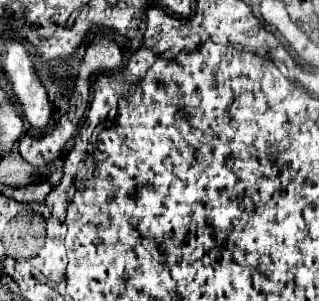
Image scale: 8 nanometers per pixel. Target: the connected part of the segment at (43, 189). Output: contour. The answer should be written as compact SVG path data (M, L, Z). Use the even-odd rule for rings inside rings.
M39 182L39 184L27 186L27 188L23 190L23 192L25 192L23 202L37 202L37 204L41 204L41 202L45 200L45 196L49 194L49 190L51 190L49 182Z

